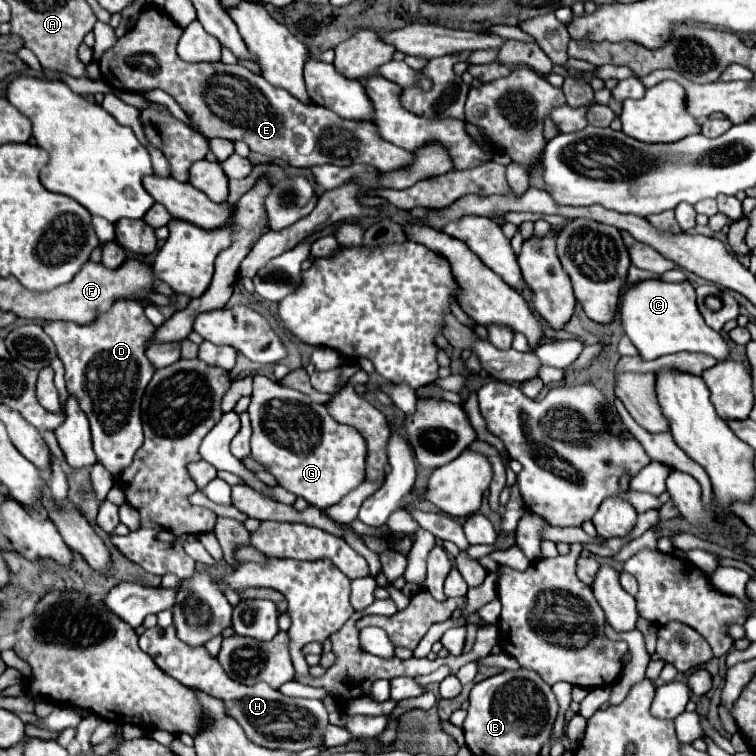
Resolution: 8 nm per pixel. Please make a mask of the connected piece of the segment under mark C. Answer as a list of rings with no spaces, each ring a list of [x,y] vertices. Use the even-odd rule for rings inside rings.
[[[661,278],[643,280],[629,286],[619,300],[619,316],[623,332],[635,344],[645,360],[655,360],[677,352],[703,352],[719,362],[729,354],[729,348],[719,332],[709,328],[695,304],[695,288],[685,282],[665,282]]]

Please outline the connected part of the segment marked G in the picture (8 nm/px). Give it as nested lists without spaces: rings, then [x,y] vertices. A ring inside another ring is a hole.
[[[267,376],[253,378],[253,396],[249,404],[249,416],[253,426],[251,436],[251,458],[259,462],[269,474],[275,476],[277,484],[289,490],[295,496],[305,498],[309,504],[325,510],[337,504],[343,496],[347,496],[353,488],[357,488],[365,480],[365,456],[367,444],[363,436],[345,424],[339,424],[331,418],[323,404],[313,402],[307,394],[301,394],[293,388],[281,386]]]

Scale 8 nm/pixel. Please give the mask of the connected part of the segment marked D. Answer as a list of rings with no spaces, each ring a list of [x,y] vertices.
[[[117,300],[109,312],[97,316],[91,324],[47,322],[43,330],[55,342],[57,356],[65,364],[69,394],[77,398],[81,410],[89,418],[97,460],[113,476],[119,476],[143,444],[141,398],[155,374],[155,366],[147,362],[145,350],[155,334],[155,326],[147,320],[139,302]]]

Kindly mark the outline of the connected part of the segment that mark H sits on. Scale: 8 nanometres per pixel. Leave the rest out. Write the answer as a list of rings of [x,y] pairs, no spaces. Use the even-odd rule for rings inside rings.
[[[155,626],[155,628],[145,630],[143,636],[139,636],[139,646],[143,652],[147,652],[153,658],[153,662],[159,668],[163,668],[167,676],[175,678],[187,688],[195,688],[213,698],[223,700],[227,714],[231,714],[231,718],[239,722],[247,738],[251,738],[251,742],[255,742],[257,746],[263,746],[269,750],[291,750],[291,752],[299,752],[311,746],[321,746],[325,728],[329,724],[327,710],[321,700],[289,698],[289,696],[283,696],[279,690],[273,690],[267,684],[245,686],[245,684],[231,680],[221,668],[221,664],[215,658],[211,658],[203,646],[191,648],[183,644],[175,634],[175,626],[169,626],[163,630]]]

